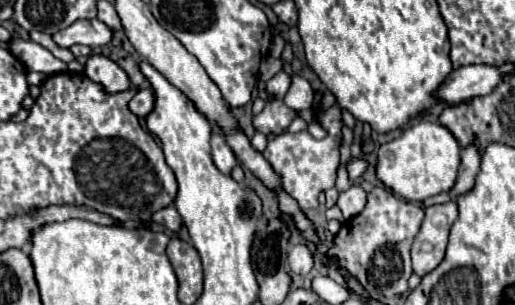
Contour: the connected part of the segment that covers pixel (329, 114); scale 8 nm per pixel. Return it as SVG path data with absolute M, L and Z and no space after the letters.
M314 93L313 111L317 116L318 123L327 130L327 138L317 140L307 130L297 134L279 134L273 140L267 142L267 148L263 152L263 158L271 164L275 174L279 174L283 190L297 200L301 210L317 208L317 196L321 190L327 190L335 184L337 168L339 168L339 138L341 138L341 110L339 106L333 106L329 110L318 109L322 93Z

